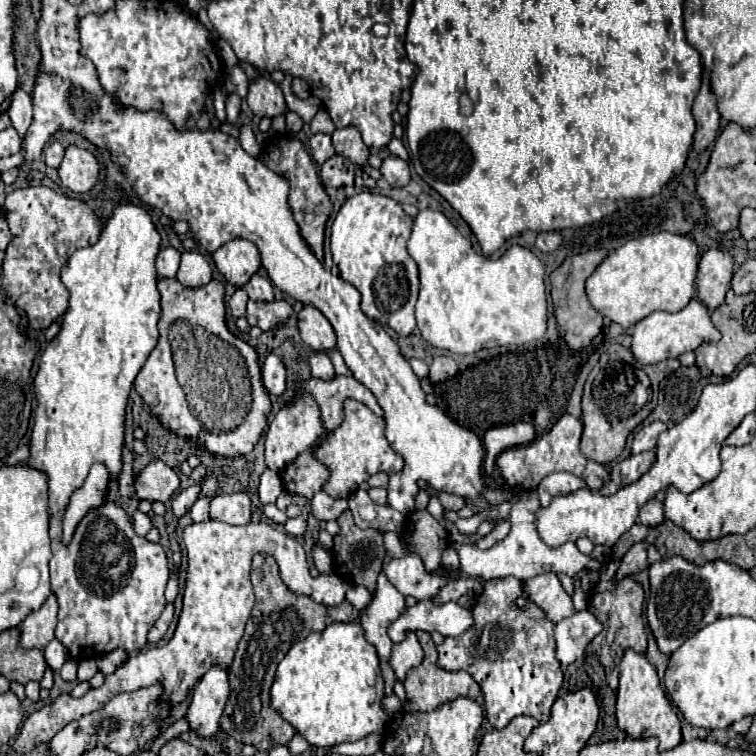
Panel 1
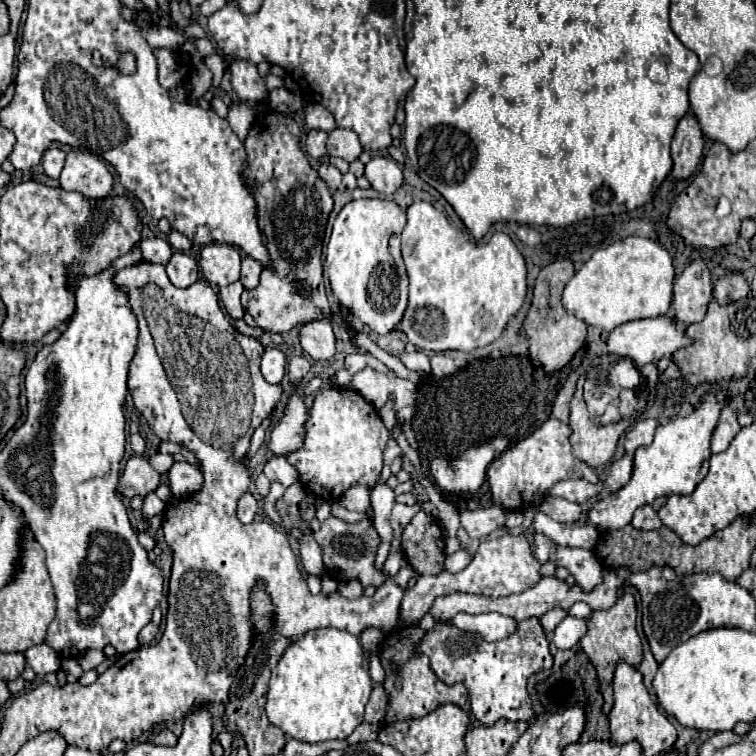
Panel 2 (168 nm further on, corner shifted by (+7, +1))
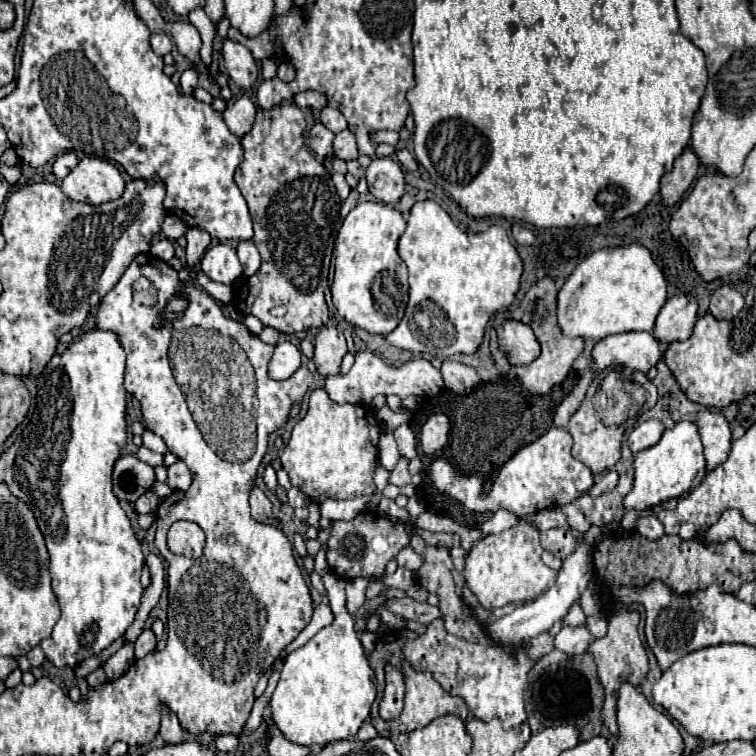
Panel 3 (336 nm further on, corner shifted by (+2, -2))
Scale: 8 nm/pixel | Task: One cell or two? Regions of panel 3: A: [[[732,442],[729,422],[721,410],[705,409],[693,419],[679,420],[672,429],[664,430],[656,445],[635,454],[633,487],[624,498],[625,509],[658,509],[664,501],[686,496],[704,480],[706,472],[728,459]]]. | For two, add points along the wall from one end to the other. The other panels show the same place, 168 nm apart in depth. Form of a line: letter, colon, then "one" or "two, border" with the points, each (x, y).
A: two, border (693, 419), (692, 421), (695, 424), (701, 442), (705, 469), (707, 471)

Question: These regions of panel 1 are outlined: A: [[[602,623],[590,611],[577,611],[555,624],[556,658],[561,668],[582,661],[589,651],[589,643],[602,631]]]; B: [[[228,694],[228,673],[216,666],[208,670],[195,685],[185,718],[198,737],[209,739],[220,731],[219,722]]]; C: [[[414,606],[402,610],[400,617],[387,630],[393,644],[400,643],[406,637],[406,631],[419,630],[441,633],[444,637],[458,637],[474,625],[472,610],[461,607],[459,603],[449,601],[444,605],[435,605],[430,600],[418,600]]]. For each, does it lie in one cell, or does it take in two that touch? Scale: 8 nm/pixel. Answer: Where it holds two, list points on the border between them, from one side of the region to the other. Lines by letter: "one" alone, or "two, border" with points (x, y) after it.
A: one
B: one
C: one

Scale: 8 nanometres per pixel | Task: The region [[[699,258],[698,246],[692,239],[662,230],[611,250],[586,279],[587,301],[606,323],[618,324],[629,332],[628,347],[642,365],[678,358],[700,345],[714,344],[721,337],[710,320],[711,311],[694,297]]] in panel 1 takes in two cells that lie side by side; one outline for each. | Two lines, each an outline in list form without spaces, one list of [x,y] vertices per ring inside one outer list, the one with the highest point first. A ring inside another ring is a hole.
[[[662,230],[634,238],[607,253],[586,279],[587,301],[606,323],[618,324],[630,332],[633,325],[652,313],[676,313],[690,303],[695,295],[699,258],[698,246],[685,234]]]
[[[694,297],[681,311],[666,313],[658,311],[638,321],[629,332],[629,349],[636,361],[642,365],[654,365],[667,358],[678,358],[685,352],[694,352],[700,345],[714,344],[721,337],[721,333],[710,320],[711,311]]]

